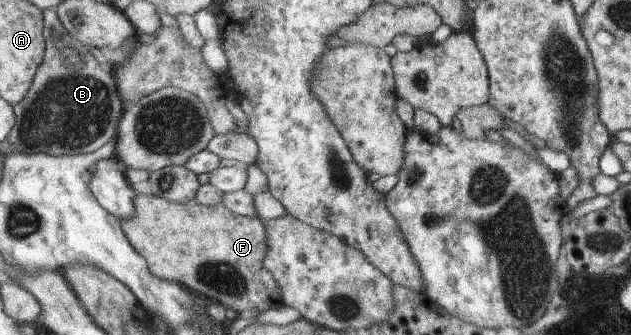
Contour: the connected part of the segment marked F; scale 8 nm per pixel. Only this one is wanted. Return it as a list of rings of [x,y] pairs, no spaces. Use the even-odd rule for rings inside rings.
[[[154,192],[149,195],[136,195],[135,207],[137,215],[121,223],[129,241],[146,257],[149,267],[157,277],[176,281],[194,293],[204,294],[210,300],[218,301],[227,309],[234,309],[236,312],[258,310],[260,313],[283,305],[279,284],[273,272],[265,265],[269,254],[269,234],[266,224],[259,218],[239,215],[224,204],[207,207],[196,200],[181,203],[168,200]]]

